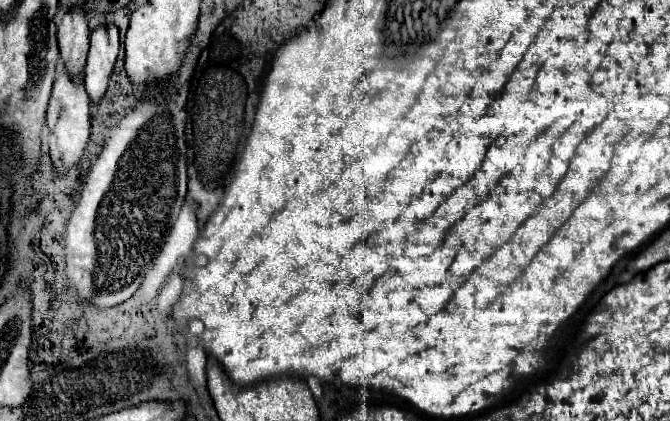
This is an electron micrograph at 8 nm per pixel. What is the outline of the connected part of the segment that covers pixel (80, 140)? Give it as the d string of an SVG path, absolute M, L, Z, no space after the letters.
M60 58L58 66L56 66L56 80L54 80L48 112L46 112L46 122L48 122L48 130L50 130L48 132L50 158L52 158L54 168L60 174L66 172L68 168L72 168L80 160L80 156L86 148L86 142L90 138L90 120L92 120L92 102L84 88L84 80L80 80L80 84L76 84Z

